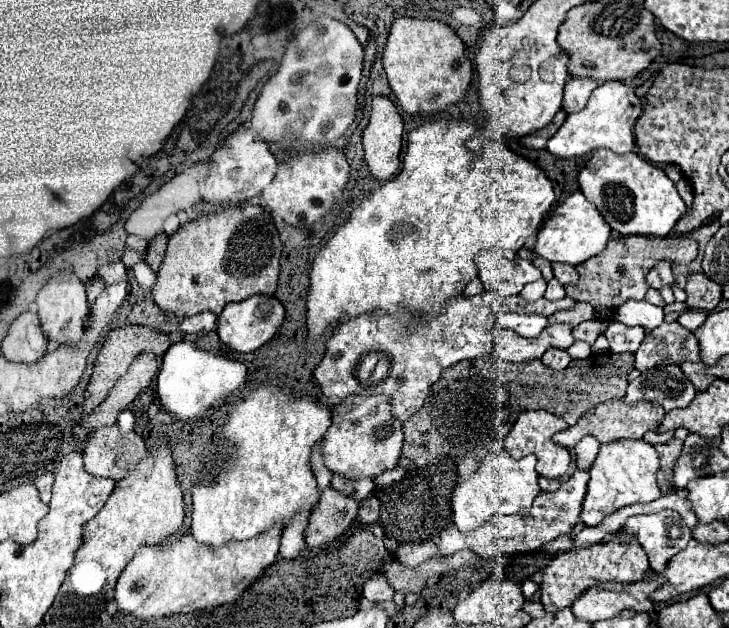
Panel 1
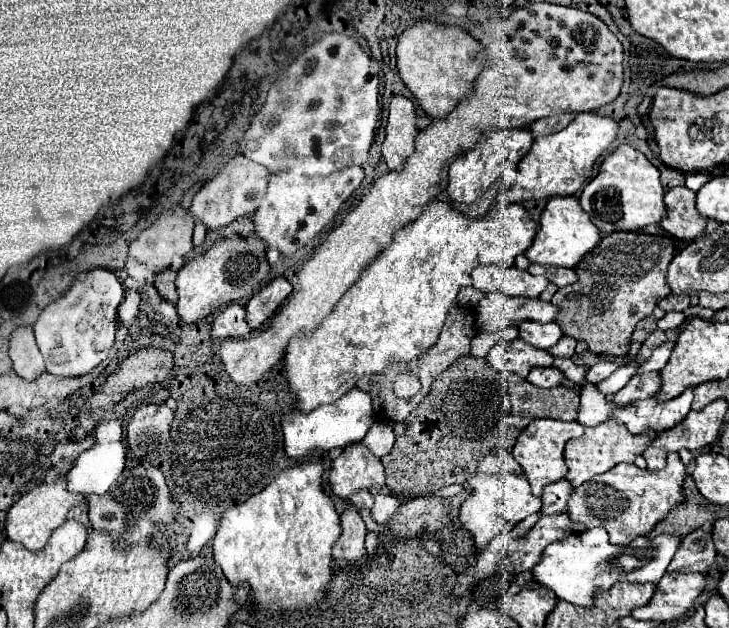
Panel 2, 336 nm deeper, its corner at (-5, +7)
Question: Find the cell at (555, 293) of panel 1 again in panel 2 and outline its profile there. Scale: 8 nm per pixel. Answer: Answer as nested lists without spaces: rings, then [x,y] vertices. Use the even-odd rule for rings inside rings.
[[[487,293],[477,307],[477,331],[493,333],[505,329],[511,323],[519,323],[525,319],[549,323],[555,321],[557,315],[559,315],[559,307],[543,299]]]

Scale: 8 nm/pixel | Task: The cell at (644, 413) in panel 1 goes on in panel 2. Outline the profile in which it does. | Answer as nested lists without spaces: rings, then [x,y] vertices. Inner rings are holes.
[[[609,419],[609,421],[603,421],[601,425],[597,427],[585,427],[585,433],[583,437],[577,437],[577,439],[571,439],[567,445],[565,445],[565,463],[569,467],[569,473],[565,475],[565,479],[577,487],[581,483],[585,483],[587,479],[593,479],[595,475],[599,473],[605,473],[609,469],[613,469],[617,463],[621,461],[627,461],[627,463],[633,463],[637,455],[641,455],[651,443],[653,439],[657,437],[655,431],[647,431],[647,433],[639,433],[639,435],[633,435],[629,433],[629,429],[625,429],[625,425]]]

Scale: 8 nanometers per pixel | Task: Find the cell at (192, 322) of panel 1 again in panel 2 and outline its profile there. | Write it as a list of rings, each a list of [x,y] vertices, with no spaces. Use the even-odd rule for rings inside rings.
[[[241,305],[225,307],[213,321],[211,337],[213,339],[241,339],[251,333],[251,327],[245,323],[245,309]]]

